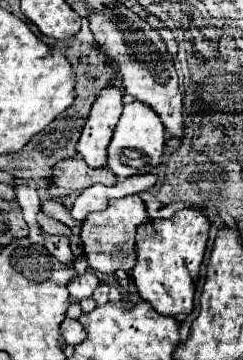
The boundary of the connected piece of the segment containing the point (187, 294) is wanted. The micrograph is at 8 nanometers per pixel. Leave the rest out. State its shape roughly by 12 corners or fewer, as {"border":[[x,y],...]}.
{"border":[[209,220],[137,228],[133,282],[159,314],[193,310]]}

